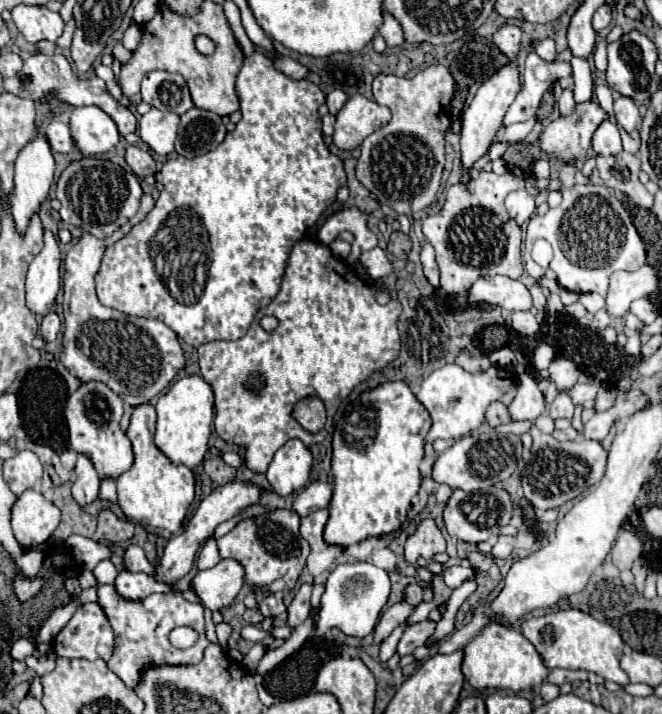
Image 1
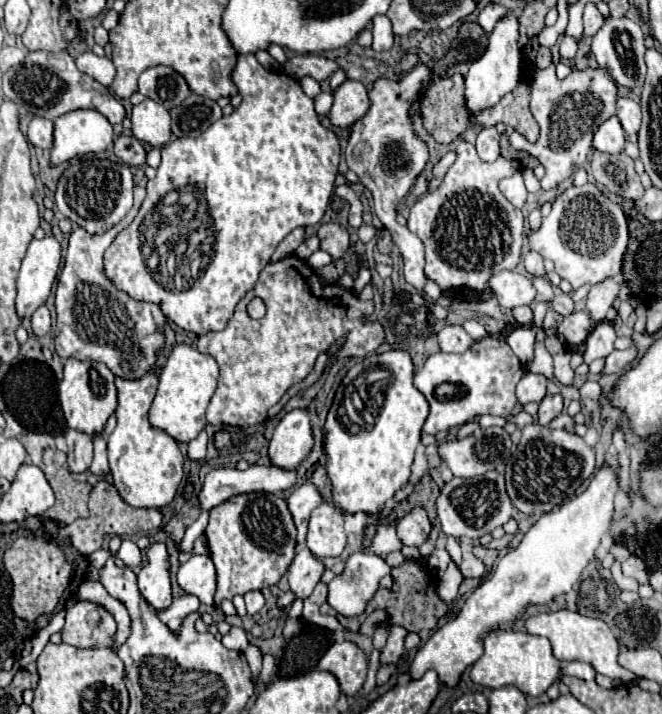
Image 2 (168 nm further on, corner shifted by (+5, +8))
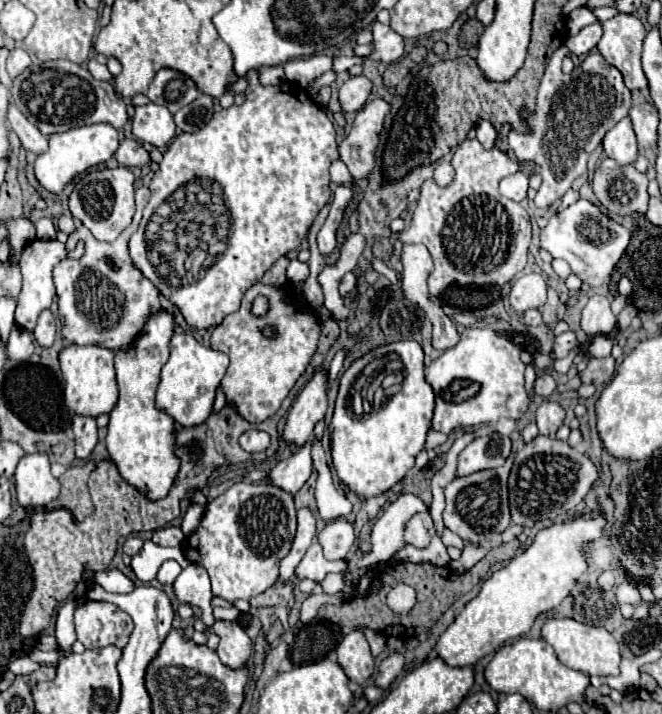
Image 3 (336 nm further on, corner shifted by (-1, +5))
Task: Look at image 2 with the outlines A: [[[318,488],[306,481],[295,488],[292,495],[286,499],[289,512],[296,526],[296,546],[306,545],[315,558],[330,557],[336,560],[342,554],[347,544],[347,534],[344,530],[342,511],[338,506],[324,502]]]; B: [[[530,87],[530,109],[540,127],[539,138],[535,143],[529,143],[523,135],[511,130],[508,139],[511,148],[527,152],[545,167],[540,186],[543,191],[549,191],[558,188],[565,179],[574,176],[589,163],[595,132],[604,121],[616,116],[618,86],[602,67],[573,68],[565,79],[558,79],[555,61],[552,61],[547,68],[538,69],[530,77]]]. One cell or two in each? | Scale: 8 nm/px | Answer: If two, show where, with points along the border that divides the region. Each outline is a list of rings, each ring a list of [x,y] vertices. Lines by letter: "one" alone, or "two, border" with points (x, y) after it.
A: two, border (323, 501), (310, 513), (305, 544)
B: one

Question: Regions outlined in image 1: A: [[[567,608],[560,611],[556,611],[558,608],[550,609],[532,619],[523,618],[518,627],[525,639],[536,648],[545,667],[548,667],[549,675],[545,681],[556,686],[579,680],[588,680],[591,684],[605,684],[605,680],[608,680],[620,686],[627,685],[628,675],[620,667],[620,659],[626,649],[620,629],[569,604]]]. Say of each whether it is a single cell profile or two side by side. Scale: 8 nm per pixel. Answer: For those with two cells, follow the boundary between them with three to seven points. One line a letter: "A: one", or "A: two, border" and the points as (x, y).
A: two, border (549, 670), (555, 667), (585, 669), (593, 671), (605, 679)

